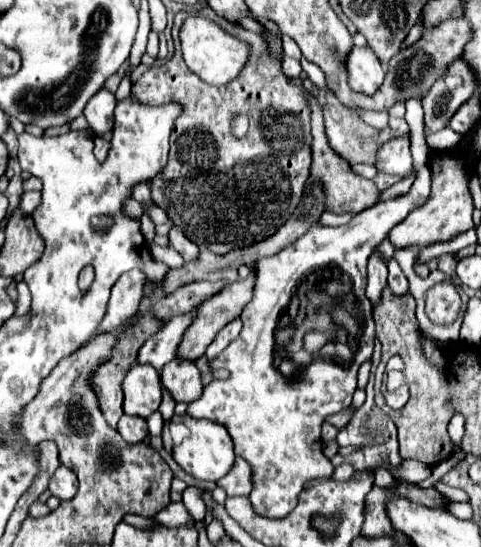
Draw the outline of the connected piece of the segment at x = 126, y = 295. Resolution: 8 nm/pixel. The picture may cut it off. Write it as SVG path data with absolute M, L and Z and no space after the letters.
M129 271L123 277L119 277L119 281L111 289L111 299L107 303L103 321L99 323L91 341L97 335L115 329L119 323L125 323L137 313L143 293L143 283L145 283L145 275L141 271Z

